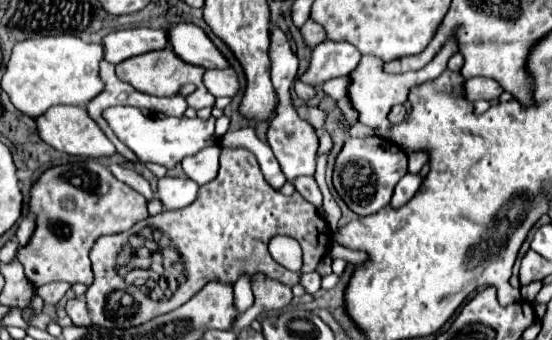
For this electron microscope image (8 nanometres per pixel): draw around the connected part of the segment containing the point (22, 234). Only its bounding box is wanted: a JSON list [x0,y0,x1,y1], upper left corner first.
[17,214,35,244]

